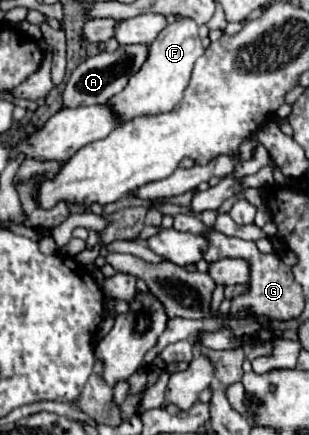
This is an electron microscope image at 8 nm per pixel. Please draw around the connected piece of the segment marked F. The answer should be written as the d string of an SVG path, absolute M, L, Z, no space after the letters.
M183 17L181 21L167 25L159 33L159 37L149 45L149 57L139 69L139 73L129 79L127 87L119 95L109 99L109 105L121 121L129 121L137 115L155 115L171 111L171 107L175 107L183 99L183 91L187 89L187 83L191 79L193 65L201 55L203 45L197 31L197 23L193 19Z

